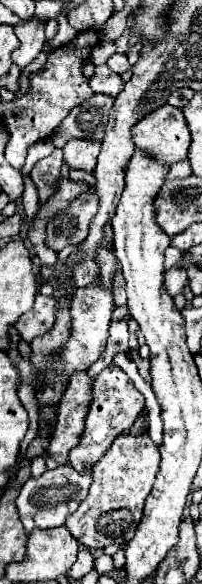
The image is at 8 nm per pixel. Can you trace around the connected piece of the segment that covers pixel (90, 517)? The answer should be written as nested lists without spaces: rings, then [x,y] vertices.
[[[120,435],[112,447],[106,451],[106,455],[100,459],[100,463],[94,467],[92,471],[92,485],[90,485],[90,493],[88,497],[80,503],[78,511],[74,511],[68,519],[66,519],[66,527],[68,531],[78,539],[78,543],[90,547],[90,549],[104,549],[106,545],[124,545],[126,541],[130,541],[134,537],[134,531],[138,527],[138,521],[142,519],[142,509],[144,509],[144,501],[154,485],[156,473],[158,473],[158,463],[160,463],[160,453],[158,447],[154,445],[154,441],[148,435]]]

